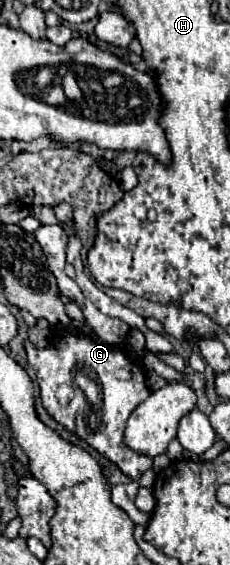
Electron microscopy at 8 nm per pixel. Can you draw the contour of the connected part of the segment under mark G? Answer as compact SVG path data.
M41 226L35 232L35 238L41 244L47 262L57 278L59 292L69 296L69 300L73 300L85 316L83 322L71 320L69 326L59 328L49 346L43 350L37 348L31 340L25 340L27 362L35 368L43 408L51 418L63 424L65 430L77 434L93 450L117 464L125 476L129 476L131 480L139 480L141 458L139 454L131 454L131 450L123 446L123 428L129 414L151 394L151 390L145 384L143 366L135 366L135 360L123 346L131 328L119 318L101 314L81 294L77 282L65 274L69 238L63 228Z

